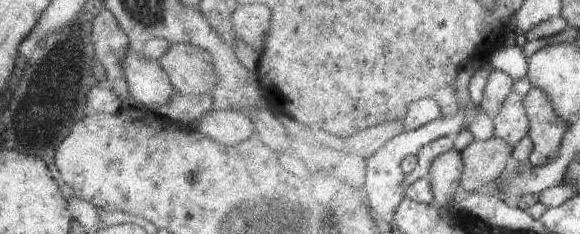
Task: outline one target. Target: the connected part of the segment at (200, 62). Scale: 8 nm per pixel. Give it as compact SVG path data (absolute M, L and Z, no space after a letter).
M172 44L167 52L161 53L157 61L168 74L175 91L185 96L196 97L199 93L211 95L217 84L218 76L214 69L212 56L194 44Z

